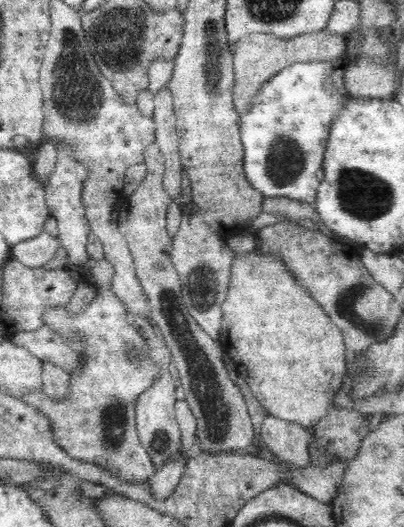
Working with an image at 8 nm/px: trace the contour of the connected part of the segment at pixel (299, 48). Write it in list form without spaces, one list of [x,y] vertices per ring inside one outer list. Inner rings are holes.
[[[329,30],[296,35],[291,39],[280,39],[267,32],[253,32],[244,35],[239,39],[239,43],[235,44],[234,53],[235,87],[233,95],[237,114],[243,117],[243,115],[247,115],[247,111],[251,111],[252,97],[281,69],[285,69],[295,62],[337,60],[342,57],[347,47],[346,36],[329,32]]]

